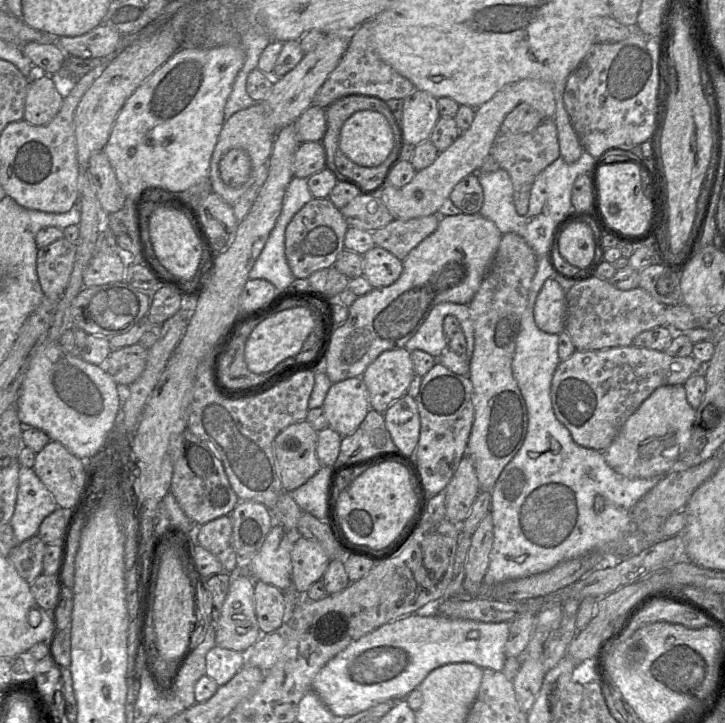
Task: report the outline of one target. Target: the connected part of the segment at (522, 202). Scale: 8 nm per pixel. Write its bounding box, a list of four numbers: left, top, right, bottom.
[491,118,560,215]

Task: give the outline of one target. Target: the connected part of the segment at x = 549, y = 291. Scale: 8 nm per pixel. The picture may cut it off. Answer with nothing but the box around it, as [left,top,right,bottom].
[534,278,567,334]

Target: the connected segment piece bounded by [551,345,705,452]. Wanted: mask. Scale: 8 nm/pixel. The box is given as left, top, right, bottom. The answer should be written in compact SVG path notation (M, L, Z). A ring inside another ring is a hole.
M613 347L601 350L578 351L566 360L560 361L551 383L551 402L557 420L570 432L573 441L579 446L603 452L612 443L626 420L660 386L684 383L696 374L702 373L705 364L701 364L692 355L677 357L665 351L649 348Z

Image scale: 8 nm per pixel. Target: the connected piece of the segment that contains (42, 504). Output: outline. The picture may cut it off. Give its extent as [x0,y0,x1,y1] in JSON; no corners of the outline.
[9,466,58,545]

